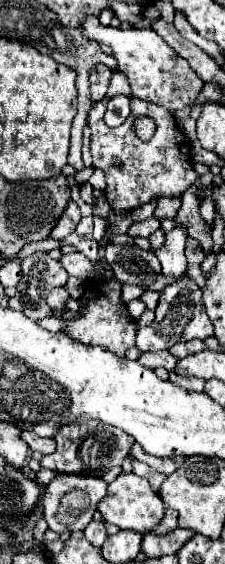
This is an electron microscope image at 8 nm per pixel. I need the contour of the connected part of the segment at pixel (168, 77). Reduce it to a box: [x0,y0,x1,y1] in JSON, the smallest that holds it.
[82,16,204,112]

